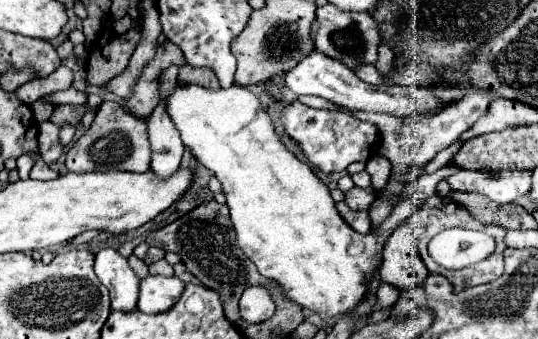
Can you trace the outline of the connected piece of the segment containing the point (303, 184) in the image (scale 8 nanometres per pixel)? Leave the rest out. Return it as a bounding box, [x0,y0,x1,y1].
[166,84,458,318]

